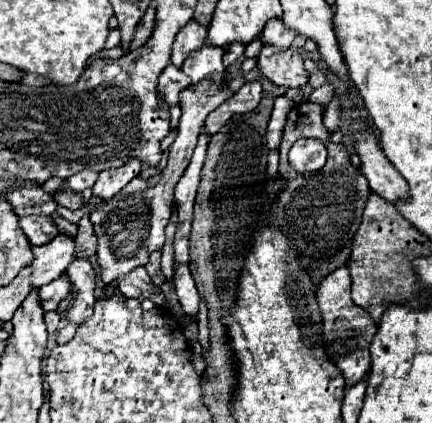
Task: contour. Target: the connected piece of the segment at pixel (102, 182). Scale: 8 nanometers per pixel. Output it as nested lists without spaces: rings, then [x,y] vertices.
[[[132,158],[130,162],[126,162],[126,164],[120,166],[120,168],[112,168],[112,170],[100,172],[100,176],[98,176],[98,180],[96,180],[94,188],[92,188],[94,196],[98,196],[98,198],[102,198],[102,200],[110,200],[110,198],[112,198],[116,192],[120,192],[132,178],[136,178],[136,176],[140,174],[140,168],[142,168],[142,164],[140,164],[136,158]]]

